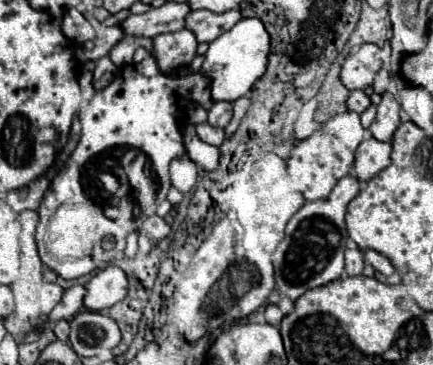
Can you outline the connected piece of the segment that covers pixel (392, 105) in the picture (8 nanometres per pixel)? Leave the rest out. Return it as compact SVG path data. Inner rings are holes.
M382 94L382 100L378 104L378 114L376 120L370 126L370 132L374 138L378 138L380 142L390 142L398 124L400 124L400 116L398 116L398 102L392 98L392 94Z

